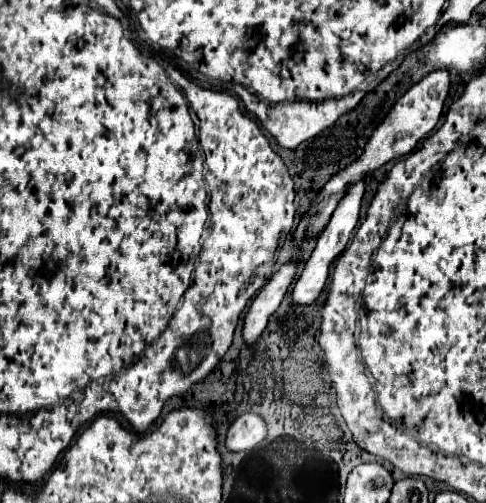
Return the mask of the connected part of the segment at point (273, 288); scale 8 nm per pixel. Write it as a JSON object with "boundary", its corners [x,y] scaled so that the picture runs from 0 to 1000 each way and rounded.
{"boundary":[[[601,523],[576,531],[576,539],[568,539],[551,555],[547,571],[523,590],[519,606],[510,610],[510,618],[502,626],[498,670],[502,670],[506,686],[527,682],[527,674],[539,666],[539,658],[551,646],[556,626],[576,610],[576,602],[580,602],[593,571],[597,571],[605,547],[609,547],[609,531]]]}

